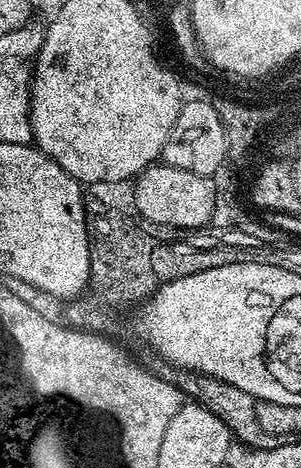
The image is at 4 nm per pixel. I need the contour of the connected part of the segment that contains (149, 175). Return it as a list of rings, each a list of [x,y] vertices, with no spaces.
[[[164,162],[150,164],[140,176],[136,177],[133,186],[133,204],[138,212],[136,215],[142,221],[150,220],[151,223],[162,224],[165,228],[194,230],[205,220],[212,204],[212,193],[205,177],[191,170],[179,170]]]

